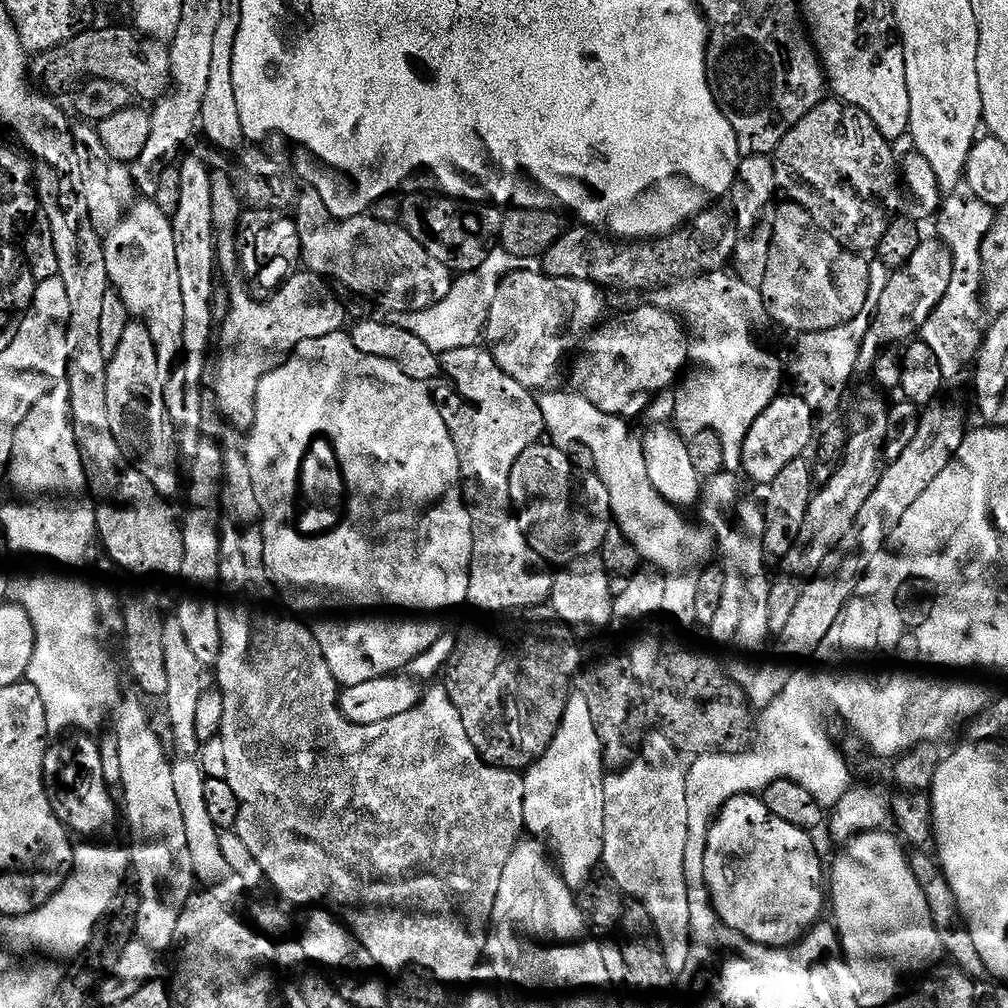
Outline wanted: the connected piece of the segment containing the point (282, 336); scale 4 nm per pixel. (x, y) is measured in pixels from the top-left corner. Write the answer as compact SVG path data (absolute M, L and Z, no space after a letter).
M296 270L265 300L255 300L244 286L240 278L228 284L228 317L218 328L220 357L214 360L216 404L236 430L251 429L260 379L283 364L303 340L341 331L346 317L346 304L336 297L337 289L316 272Z

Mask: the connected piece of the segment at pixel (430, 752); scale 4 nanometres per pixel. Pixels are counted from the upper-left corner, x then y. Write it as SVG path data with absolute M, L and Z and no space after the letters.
M228 430L224 440L222 439L224 479L220 490L222 519L219 583L224 584L225 590L228 591L228 601L220 608L222 646L214 665L214 684L220 689L225 700L218 739L226 749L227 781L240 803L234 831L242 842L246 842L246 847L250 854L254 854L258 866L262 866L265 881L276 887L277 894L281 896L277 897L281 901L289 905L312 904L308 906L327 906L335 910L357 942L366 946L366 950L370 950L370 958L374 958L377 968L385 973L396 972L395 974L405 970L423 970L427 975L436 977L441 985L464 984L467 980L475 978L476 967L479 966L480 960L482 964L485 959L488 929L492 923L494 902L498 898L502 873L506 871L506 862L510 862L510 854L514 854L516 845L520 843L525 831L524 777L519 771L487 764L480 757L474 742L470 742L470 734L466 734L466 726L462 722L462 714L458 714L458 706L454 706L450 694L442 686L432 689L429 687L419 706L406 714L398 714L398 718L386 718L386 722L374 722L372 726L364 726L344 717L340 709L342 688L336 683L330 662L326 662L322 654L322 646L318 646L318 638L307 623L295 620L290 613L283 612L276 605L277 589L264 564L264 515L260 495L258 490L254 490L254 478L250 478L247 451L242 447L241 437L239 440L235 435L239 436L235 431Z

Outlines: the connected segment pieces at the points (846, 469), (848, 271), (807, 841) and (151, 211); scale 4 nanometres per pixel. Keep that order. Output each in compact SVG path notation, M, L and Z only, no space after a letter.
M869 386L856 396L852 409L848 412L846 427L848 441L844 457L835 465L832 477L824 484L824 489L817 491L810 502L810 510L806 514L806 522L802 522L802 531L790 550L790 554L782 557L784 573L771 581L770 590L770 618L768 631L778 634L782 626L790 618L798 598L802 594L804 585L811 580L813 574L826 562L826 554L838 542L842 542L842 534L854 526L854 518L858 518L858 510L862 510L866 498L874 494L874 486L880 480L882 465L886 460L886 445L888 442L888 410L889 401L884 401L885 393Z
M781 203L776 209L776 217L774 218L774 238L770 242L770 258L766 262L766 278L762 278L759 286L760 293L764 296L767 319L769 321L773 320L776 324L781 324L784 328L789 328L790 331L796 332L795 334L803 334L806 332L828 331L831 327L842 326L843 323L865 315L866 309L864 307L869 307L870 304L868 295L870 294L870 276L873 269L860 256L863 255L859 251L845 248L826 229L818 227L815 218L801 204Z
M756 794L746 796L735 796L722 806L722 810L716 815L712 822L712 828L708 832L708 841L706 842L706 886L708 892L712 895L712 904L716 908L716 913L720 915L720 921L734 930L738 934L750 938L755 944L761 944L767 948L787 949L788 944L795 945L801 937L811 931L814 924L821 919L820 911L826 908L826 868L820 865L820 856L816 853L816 844L803 832L800 824L791 824L782 818L775 816L769 810L767 803Z
M140 198L136 203L124 213L124 219L119 220L115 226L110 229L103 237L104 241L104 253L106 254L106 270L108 271L109 281L112 281L115 291L120 293L120 296L126 302L129 313L136 314L141 312L142 322L147 325L150 330L150 338L154 338L154 350L158 354L158 362L160 365L172 364L181 359L184 355L184 327L186 326L186 317L184 308L182 307L182 285L180 279L178 279L178 254L174 251L174 226L172 225L172 218L168 216L162 209L156 205L155 199L152 198Z

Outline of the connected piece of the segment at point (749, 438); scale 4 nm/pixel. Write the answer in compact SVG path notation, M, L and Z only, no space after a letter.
M786 392L772 400L770 406L755 419L743 443L741 469L761 486L771 484L787 463L803 455L816 434L815 413L799 394L791 394Z

